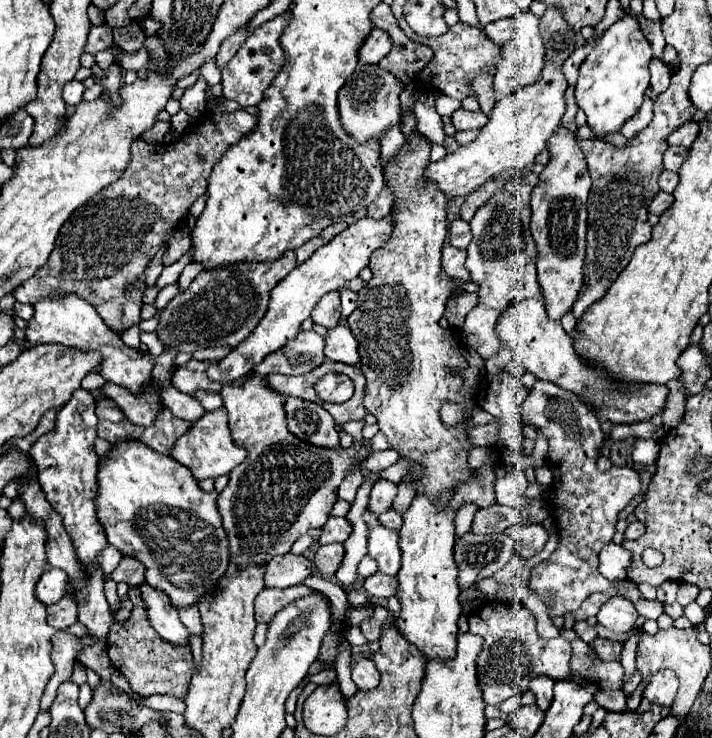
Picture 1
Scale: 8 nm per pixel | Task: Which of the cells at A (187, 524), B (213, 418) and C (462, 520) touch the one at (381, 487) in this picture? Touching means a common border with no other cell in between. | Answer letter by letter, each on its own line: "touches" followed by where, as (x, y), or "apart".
A: apart
B: apart
C: apart

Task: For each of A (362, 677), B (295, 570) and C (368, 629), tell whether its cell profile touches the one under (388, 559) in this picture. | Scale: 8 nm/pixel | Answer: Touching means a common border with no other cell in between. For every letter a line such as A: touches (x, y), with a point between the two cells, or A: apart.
A: apart
B: apart
C: apart

